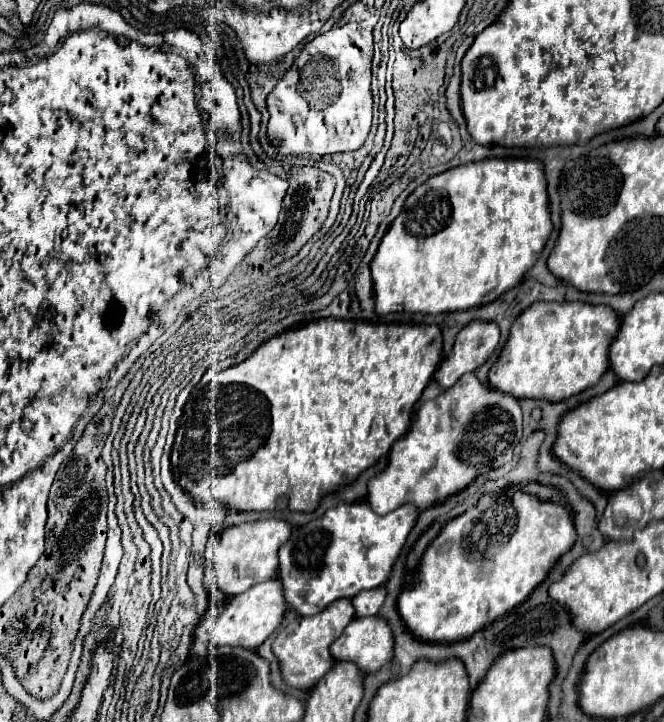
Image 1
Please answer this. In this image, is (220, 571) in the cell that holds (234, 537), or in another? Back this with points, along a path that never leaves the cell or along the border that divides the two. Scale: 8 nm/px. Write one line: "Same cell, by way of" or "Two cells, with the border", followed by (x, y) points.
Same cell, by way of (229, 554)

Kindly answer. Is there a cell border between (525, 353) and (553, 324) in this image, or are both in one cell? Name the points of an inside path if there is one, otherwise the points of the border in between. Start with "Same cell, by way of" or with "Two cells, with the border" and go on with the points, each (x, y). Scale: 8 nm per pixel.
Same cell, by way of (544, 343)

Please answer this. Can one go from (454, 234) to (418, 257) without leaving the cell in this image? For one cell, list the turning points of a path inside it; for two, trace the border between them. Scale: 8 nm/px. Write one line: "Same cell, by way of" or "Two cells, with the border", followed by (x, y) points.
Same cell, by way of (438, 244)

